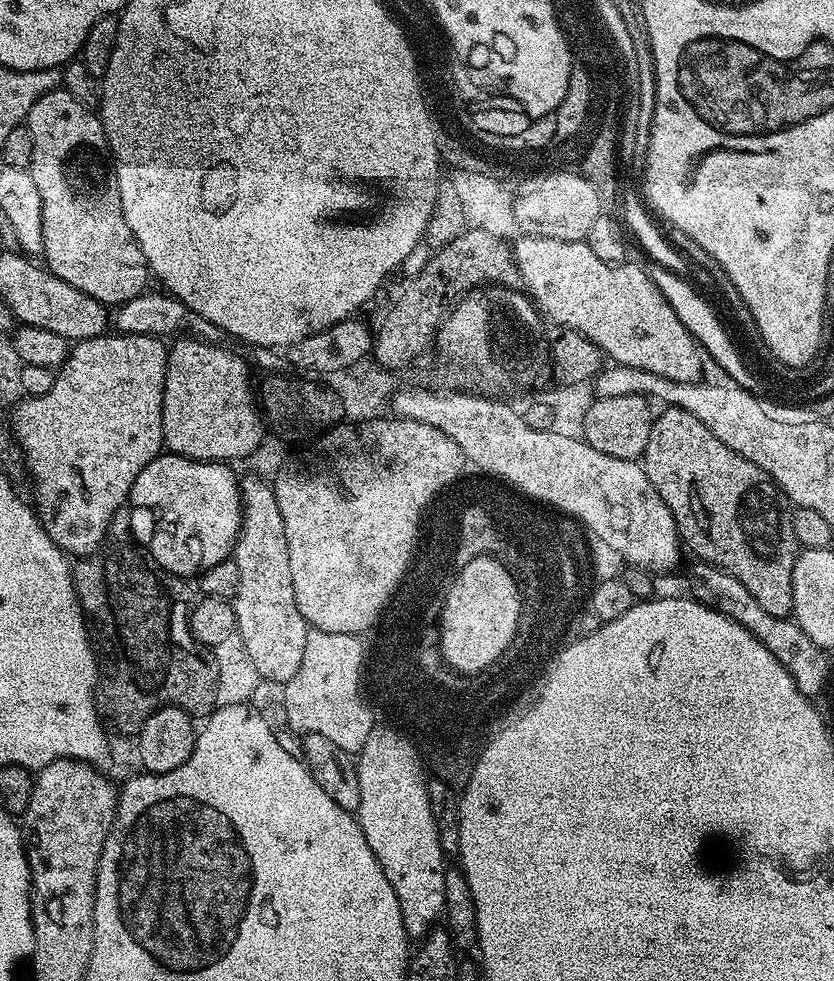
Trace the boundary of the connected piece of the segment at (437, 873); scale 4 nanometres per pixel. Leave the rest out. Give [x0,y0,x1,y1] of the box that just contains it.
[354,726,443,932]

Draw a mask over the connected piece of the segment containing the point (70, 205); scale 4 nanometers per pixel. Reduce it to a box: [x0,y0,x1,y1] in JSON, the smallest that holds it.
[26,86,150,306]

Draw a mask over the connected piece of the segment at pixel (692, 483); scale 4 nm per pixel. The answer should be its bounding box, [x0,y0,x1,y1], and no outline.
[642,407,801,616]

